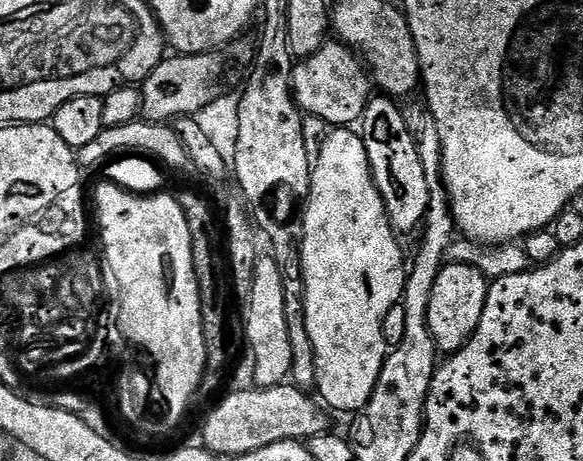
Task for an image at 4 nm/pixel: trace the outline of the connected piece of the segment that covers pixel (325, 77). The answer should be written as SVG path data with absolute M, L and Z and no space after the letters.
M328 42L312 56L300 59L293 68L291 87L295 94L295 102L300 109L308 117L316 116L317 119L324 120L327 126L358 125L362 121L364 110L367 108L367 101L373 96L373 91L371 92L373 81L364 61L342 42Z

